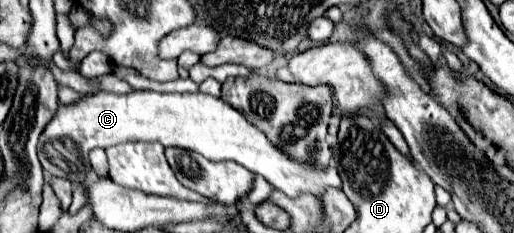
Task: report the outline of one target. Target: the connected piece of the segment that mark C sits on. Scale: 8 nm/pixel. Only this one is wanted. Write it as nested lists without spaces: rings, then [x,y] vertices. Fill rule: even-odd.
[[[99,91],[87,95],[71,105],[61,105],[55,117],[45,125],[39,137],[39,161],[45,171],[55,177],[65,177],[73,183],[81,183],[89,173],[89,151],[95,147],[107,149],[111,145],[127,141],[159,141],[165,147],[181,147],[187,151],[201,153],[211,161],[235,161],[247,167],[251,173],[265,177],[275,189],[289,197],[299,193],[319,195],[325,187],[341,187],[341,177],[335,167],[319,169],[313,165],[297,163],[287,153],[279,151],[271,141],[255,129],[237,109],[225,101],[205,95],[205,93],[157,93],[157,91],[131,91],[127,95],[117,95],[109,91]],[[69,139],[77,151],[77,157],[69,163],[69,171],[61,169],[47,157],[47,143]]]

